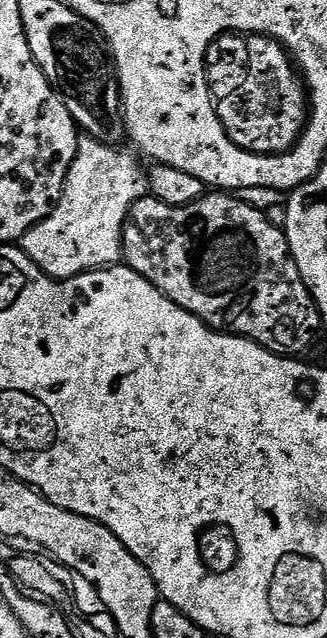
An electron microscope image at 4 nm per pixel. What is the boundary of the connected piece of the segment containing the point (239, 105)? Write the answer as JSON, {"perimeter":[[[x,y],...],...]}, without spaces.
{"perimeter":[[[254,36],[252,50],[254,52],[248,54],[245,81],[237,85],[229,96],[217,99],[218,121],[226,129],[226,135],[242,150],[250,150],[253,154],[280,154],[289,150],[301,134],[308,118],[308,98],[282,43]]]}

